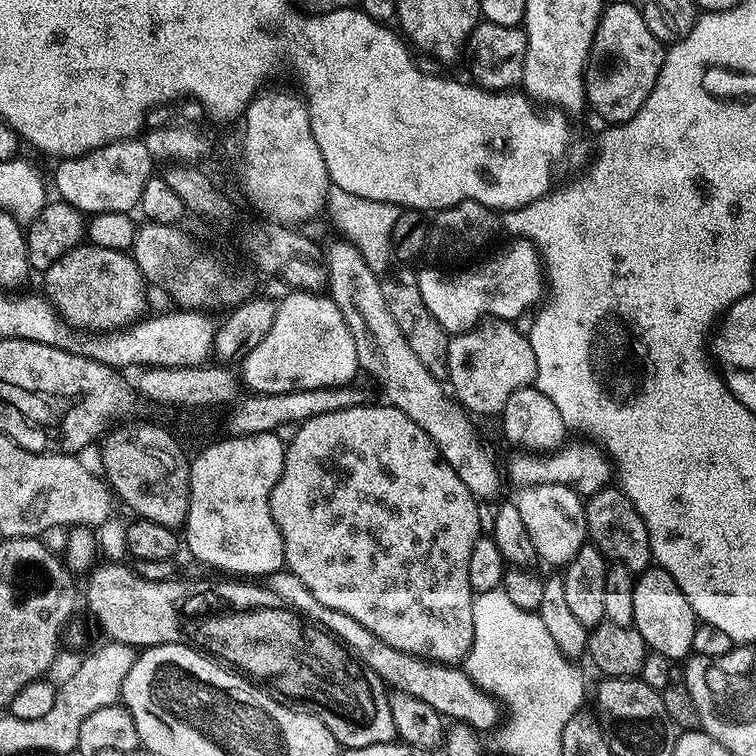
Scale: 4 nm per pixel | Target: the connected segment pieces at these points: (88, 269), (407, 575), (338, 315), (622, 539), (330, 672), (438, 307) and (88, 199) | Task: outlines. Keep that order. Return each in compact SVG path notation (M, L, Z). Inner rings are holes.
M85 242L55 260L42 273L42 280L43 295L69 327L81 332L95 334L121 330L137 322L136 312L149 311L149 289L128 252L106 250Z
M365 402L346 410L334 410L334 414L318 414L318 418L310 418L305 424L299 425L293 440L286 444L282 474L270 494L270 514L284 539L284 563L287 571L302 578L302 586L306 586L306 590L310 590L310 594L314 594L314 598L318 598L322 606L330 606L330 610L342 610L342 614L350 614L354 622L362 622L362 626L366 626L370 634L382 638L386 646L394 646L394 650L402 650L436 664L456 666L467 661L468 651L474 642L474 593L470 586L468 563L470 550L474 550L474 542L482 536L481 505L466 482L462 482L462 478L454 474L450 462L442 458L430 434L426 434L426 430L422 430L418 422L402 414L402 410L387 402L379 403Z
M291 291L284 300L277 303L274 323L269 333L241 361L240 376L243 385L257 395L262 393L290 393L300 389L345 387L353 380L360 367L353 335L346 326L342 312L329 295L313 292Z
M619 487L600 488L594 495L587 497L584 513L590 543L604 555L604 559L626 566L633 574L645 572L653 563L652 547L644 520L634 510L634 502L626 498Z
M249 609L247 616L223 616L221 612L208 614L208 624L204 624L204 628L200 628L199 647L217 661L225 662L233 669L243 670L253 681L267 686L273 693L279 694L289 701L300 702L296 700L301 700L305 705L310 702L324 703L324 708L320 708L320 712L316 717L324 723L326 730L330 730L330 734L334 734L334 738L341 749L347 750L350 748L361 748L362 746L374 746L375 744L390 744L397 739L396 731L394 730L394 718L392 717L392 702L389 693L386 691L384 681L364 680L364 676L360 676L360 672L356 672L356 664L352 664L353 653L345 648L332 633L324 631L323 628L309 622L301 615L296 620L292 620L292 616L288 616L288 612L260 612L258 609Z
M519 238L511 243L505 252L498 253L481 268L472 268L469 272L456 272L453 276L443 276L436 268L416 272L422 302L426 302L426 310L438 318L438 326L450 334L459 334L470 331L474 322L487 316L516 322L531 304L541 303L546 292L546 277L536 248L528 240Z
M133 138L110 142L98 150L90 150L81 156L61 159L56 168L56 192L61 201L78 211L98 214L135 213L140 206L142 190L154 175L154 161L146 150L143 139Z

